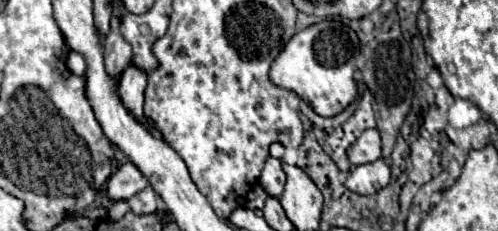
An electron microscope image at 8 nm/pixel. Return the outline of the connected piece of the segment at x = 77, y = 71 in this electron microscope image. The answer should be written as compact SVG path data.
M72 51L70 55L68 55L68 69L74 73L74 75L82 75L84 71L86 71L86 61L84 61L84 57L80 55L80 53L76 53L76 51Z

